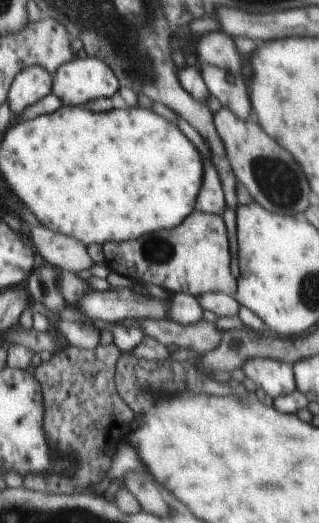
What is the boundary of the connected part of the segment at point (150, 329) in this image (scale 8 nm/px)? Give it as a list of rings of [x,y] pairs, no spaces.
[[[203,318],[193,325],[179,325],[166,319],[141,319],[139,329],[147,337],[156,339],[162,345],[175,345],[196,352],[199,356],[207,351],[213,351],[219,340],[221,332],[214,323]]]

